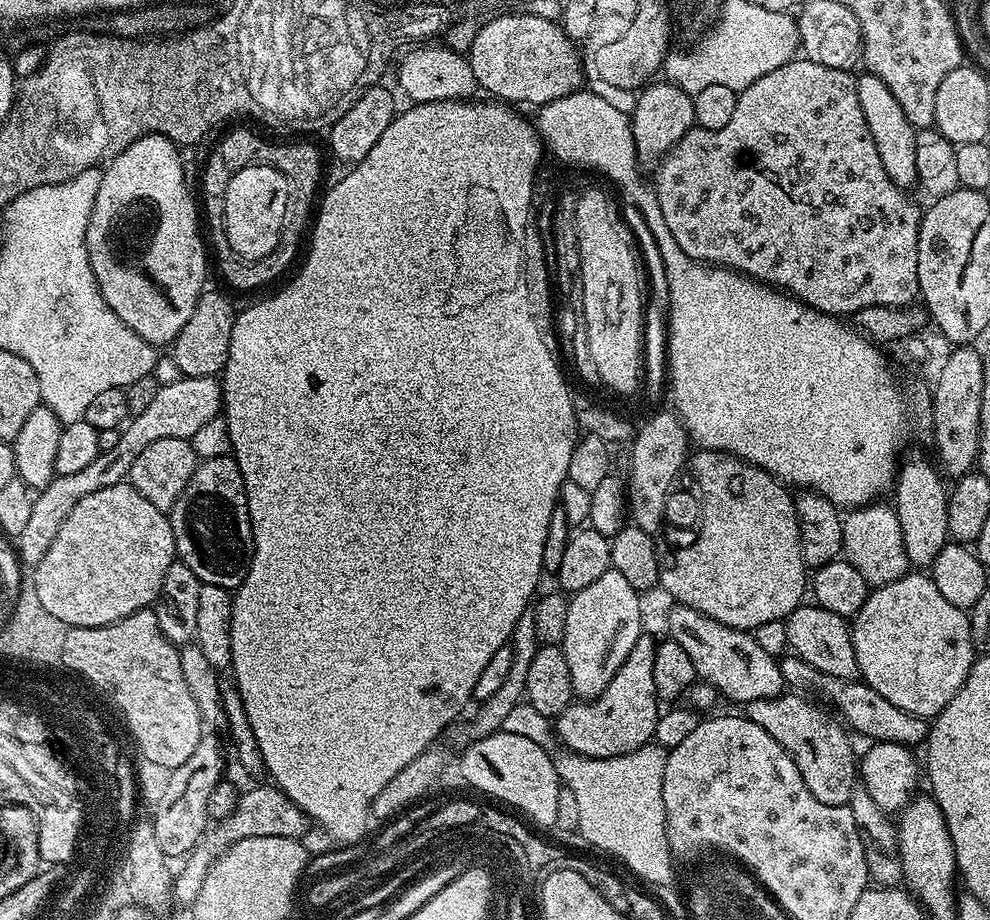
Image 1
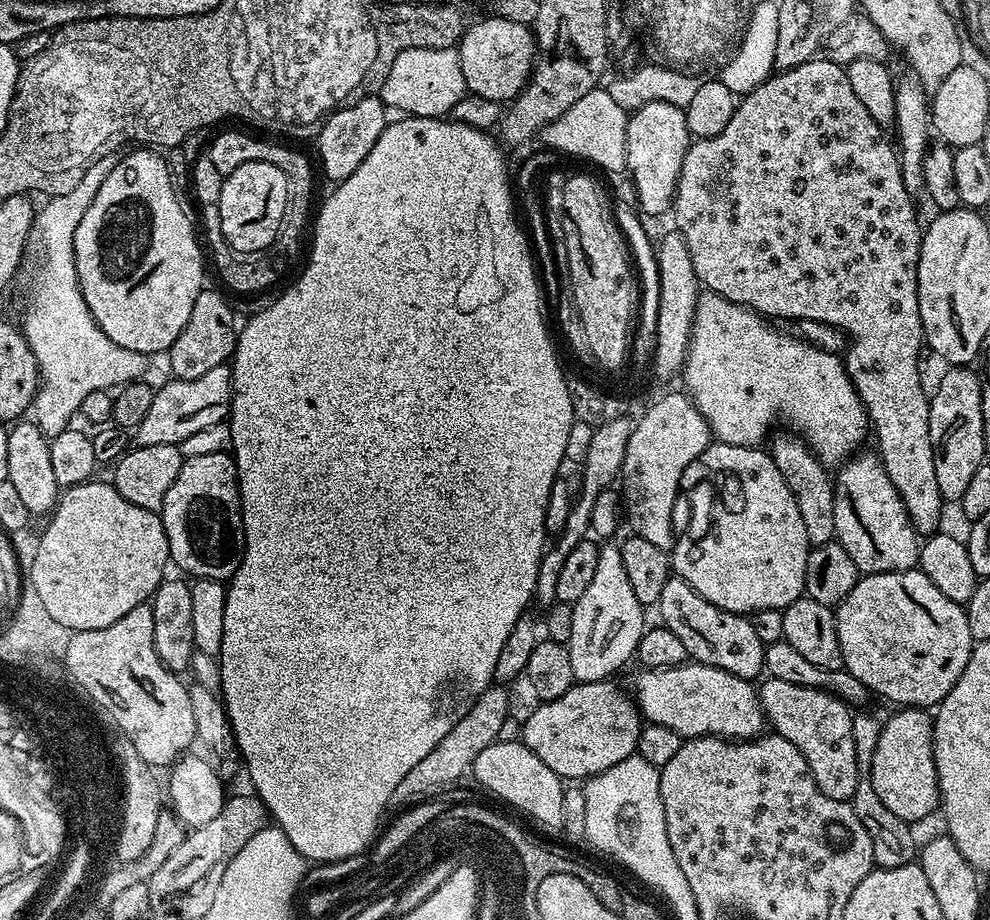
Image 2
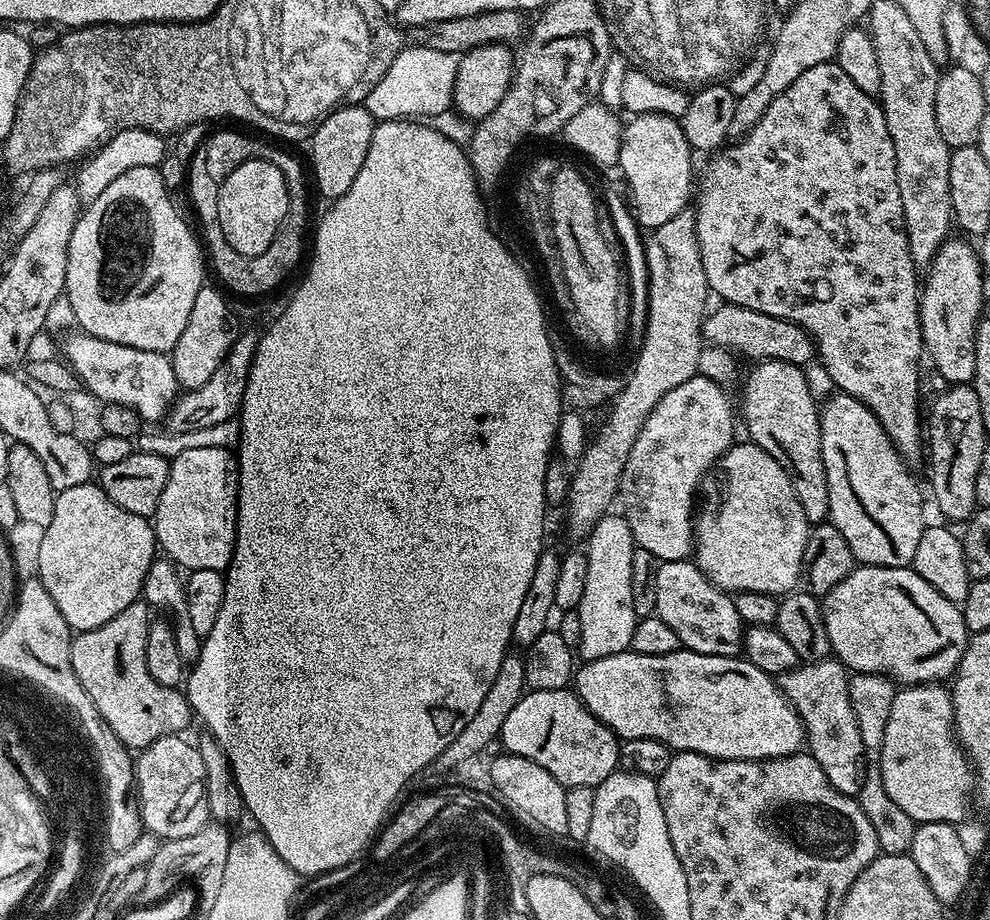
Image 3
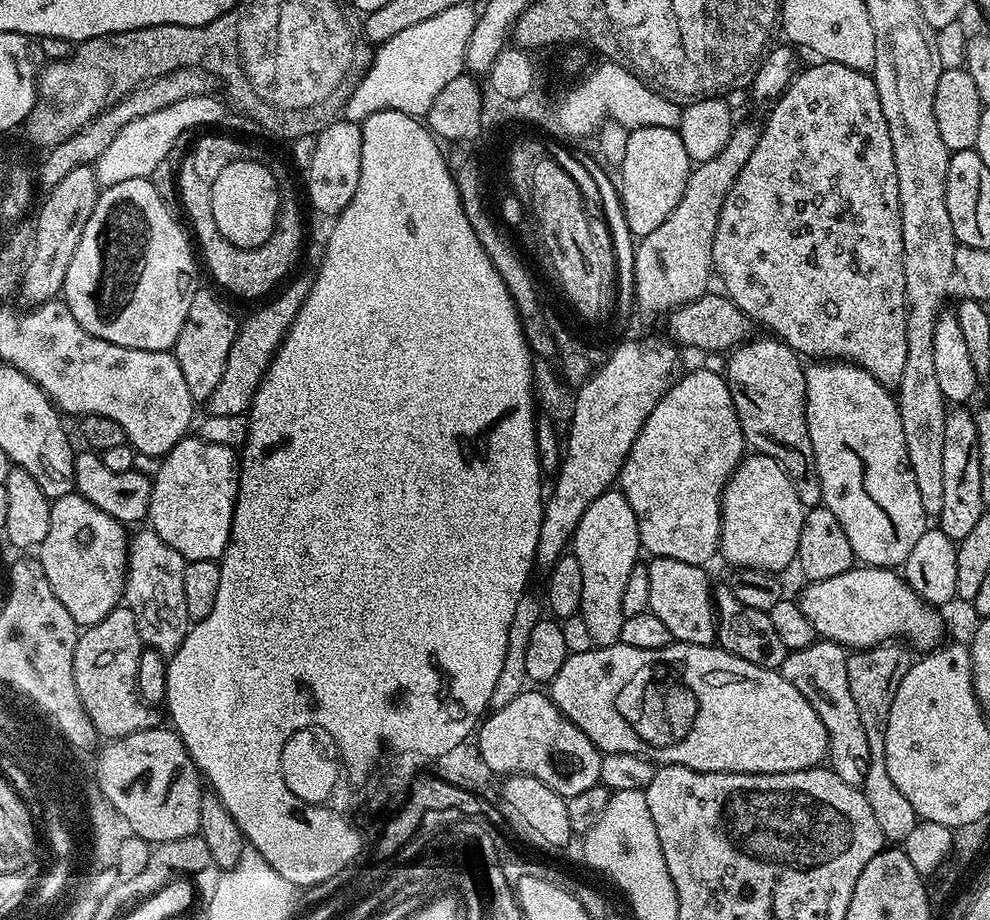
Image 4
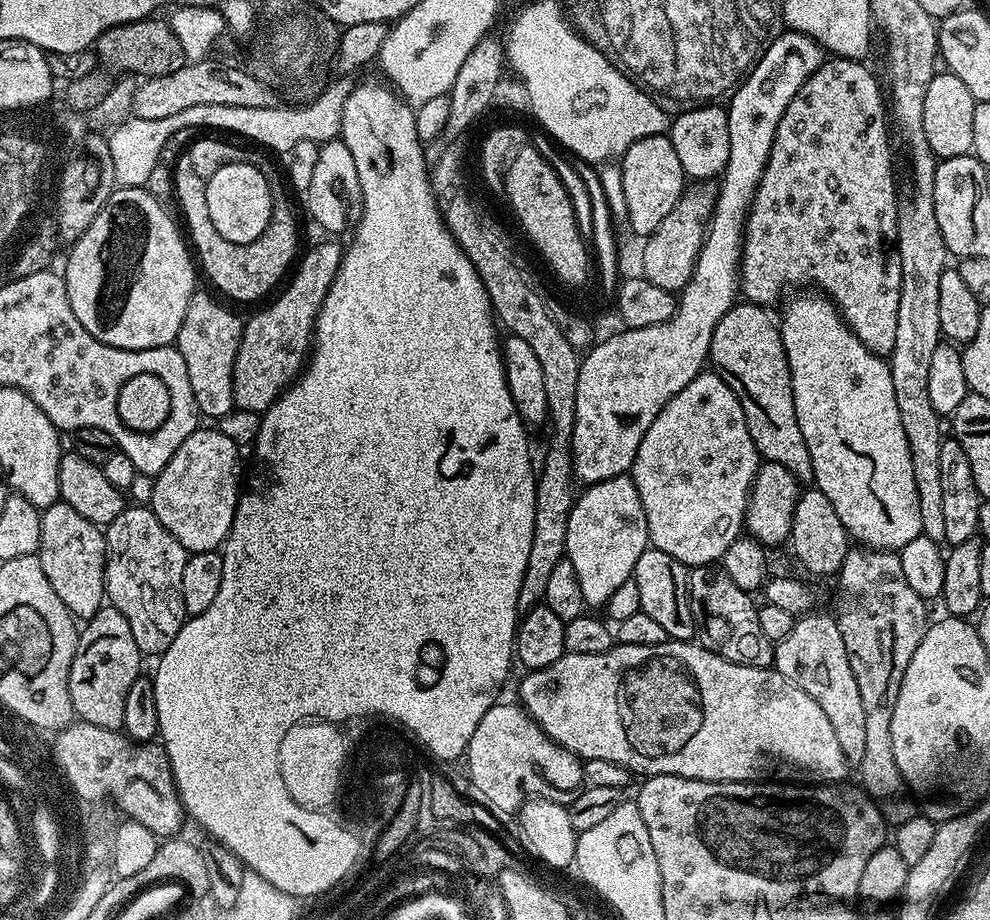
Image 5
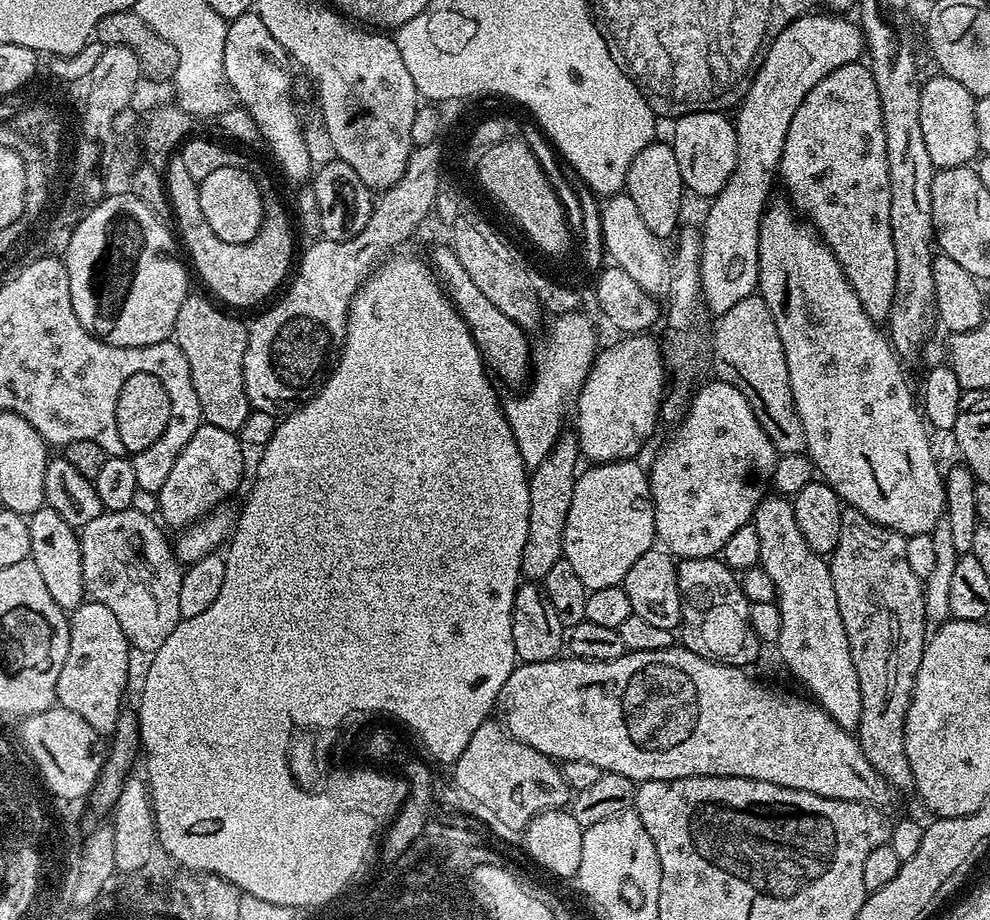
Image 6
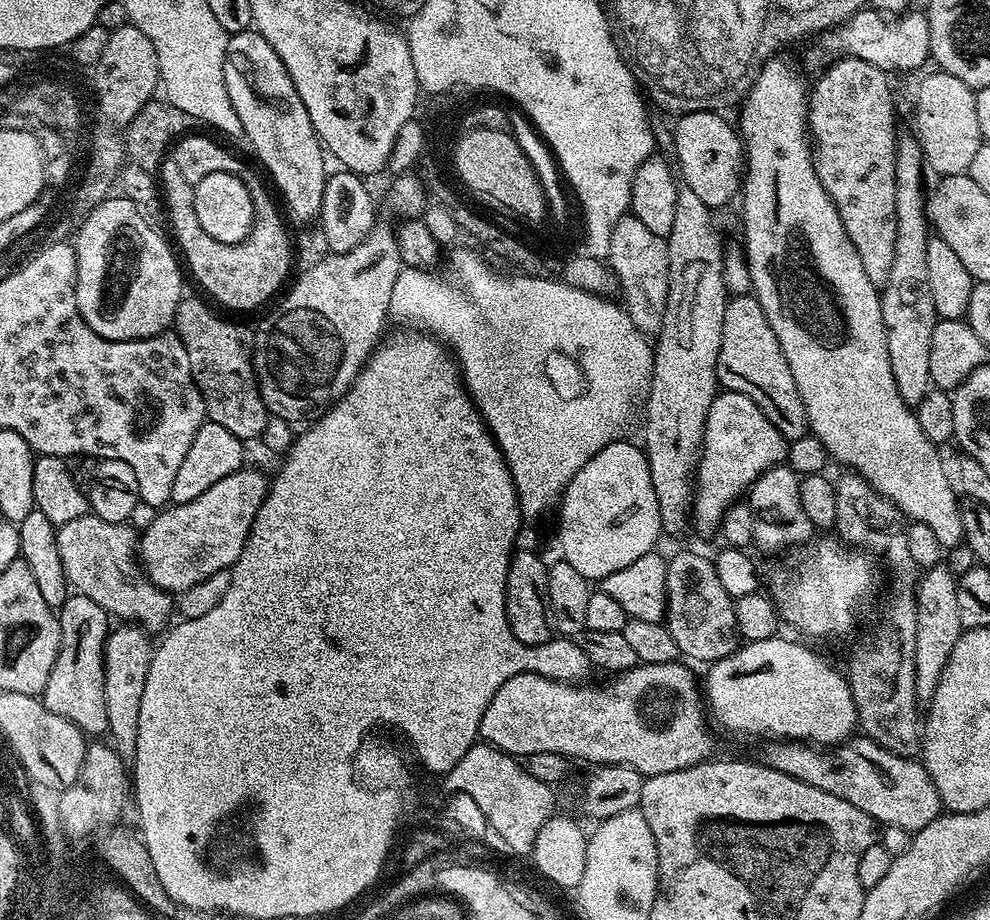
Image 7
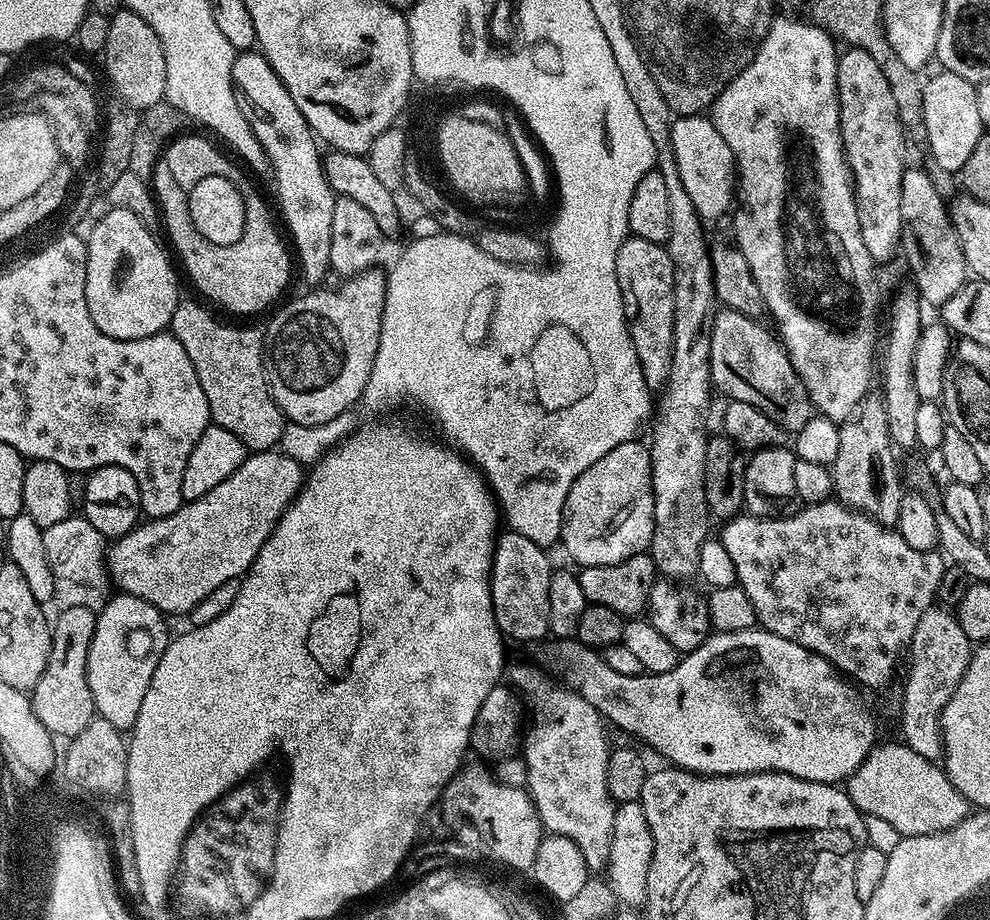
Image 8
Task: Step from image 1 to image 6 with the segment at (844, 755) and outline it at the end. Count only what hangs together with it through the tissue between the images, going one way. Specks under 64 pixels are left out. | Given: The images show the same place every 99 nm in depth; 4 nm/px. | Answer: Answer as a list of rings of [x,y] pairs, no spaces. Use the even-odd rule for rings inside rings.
[[[768,494],[756,507],[754,523],[758,530],[760,547],[759,567],[770,574],[773,589],[778,593],[782,614],[782,634],[778,634],[775,647],[780,651],[780,660],[792,671],[798,683],[804,684],[812,694],[811,699],[823,708],[824,713],[838,726],[855,733],[862,718],[862,690],[858,686],[858,670],[854,670],[854,658],[850,654],[850,642],[846,638],[846,626],[842,626],[842,614],[838,614],[838,594],[834,594],[834,582],[830,578],[828,560],[821,553],[810,550],[802,530],[798,530],[798,518],[791,499],[784,494]]]

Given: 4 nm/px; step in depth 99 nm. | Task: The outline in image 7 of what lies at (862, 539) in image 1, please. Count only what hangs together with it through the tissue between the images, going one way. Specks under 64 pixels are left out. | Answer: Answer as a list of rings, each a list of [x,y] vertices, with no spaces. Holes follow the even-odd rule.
[[[781,58],[767,60],[762,70],[756,75],[756,81],[739,105],[740,124],[738,131],[740,139],[746,149],[746,171],[742,176],[742,197],[744,205],[740,208],[740,216],[744,219],[744,244],[742,251],[748,258],[748,269],[752,279],[751,291],[756,301],[762,306],[774,334],[778,338],[778,346],[782,346],[782,354],[786,354],[786,362],[790,366],[790,374],[794,374],[794,382],[798,386],[798,394],[802,394],[802,402],[806,406],[808,426],[811,435],[816,436],[826,446],[829,457],[840,464],[845,464],[845,469],[859,474],[870,482],[874,490],[878,490],[898,510],[903,512],[909,521],[930,526],[934,534],[938,534],[938,542],[945,550],[961,544],[964,539],[962,534],[962,516],[960,514],[960,500],[953,481],[944,473],[944,464],[940,461],[941,449],[926,438],[922,426],[918,426],[913,405],[902,402],[902,394],[898,394],[898,386],[894,386],[894,370],[890,370],[890,350],[886,346],[886,326],[882,322],[882,306],[880,305],[881,289],[870,278],[866,278],[866,270],[862,266],[862,258],[858,258],[858,250],[854,250],[854,242],[850,242],[850,234],[846,234],[846,226],[830,198],[830,194],[822,186],[812,161],[813,145],[810,143],[808,130],[808,98],[809,85],[804,85],[802,77],[796,73],[792,64],[787,64]]]

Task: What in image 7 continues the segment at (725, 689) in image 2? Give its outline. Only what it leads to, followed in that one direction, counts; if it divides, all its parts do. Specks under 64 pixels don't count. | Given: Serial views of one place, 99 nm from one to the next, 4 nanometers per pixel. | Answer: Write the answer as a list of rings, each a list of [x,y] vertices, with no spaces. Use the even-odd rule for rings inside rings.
[[[662,662],[661,664],[637,663],[635,668],[613,675],[611,679],[609,679],[612,681],[610,681],[609,684],[602,685],[601,688],[596,684],[592,684],[593,682],[563,684],[558,678],[534,674],[533,672],[514,674],[514,678],[502,682],[502,684],[498,686],[498,694],[494,694],[494,696],[490,698],[490,706],[486,706],[486,714],[482,714],[479,739],[483,741],[483,743],[491,744],[493,748],[508,752],[511,756],[517,758],[526,758],[530,754],[542,754],[543,752],[562,754],[563,756],[571,758],[573,761],[589,760],[592,766],[599,766],[602,764],[625,764],[634,770],[638,770],[645,778],[657,776],[658,774],[670,774],[674,770],[682,770],[683,768],[689,768],[695,764],[703,764],[705,760],[713,755],[713,729],[710,727],[710,720],[706,715],[706,701],[702,695],[701,685],[698,683],[698,676],[695,676],[687,666],[689,667],[689,665],[684,662]],[[856,734],[847,742],[833,747],[831,750],[817,750],[807,742],[772,742],[767,745],[762,756],[763,763],[782,774],[790,774],[790,778],[798,778],[810,786],[818,786],[818,790],[826,790],[826,794],[834,794],[838,798],[846,798],[850,806],[858,806],[858,810],[866,813],[877,825],[902,826],[910,834],[915,834],[930,826],[934,818],[942,815],[942,805],[938,798],[938,790],[934,790],[934,782],[930,782],[930,774],[919,759],[910,756],[899,756],[888,752],[869,736]]]

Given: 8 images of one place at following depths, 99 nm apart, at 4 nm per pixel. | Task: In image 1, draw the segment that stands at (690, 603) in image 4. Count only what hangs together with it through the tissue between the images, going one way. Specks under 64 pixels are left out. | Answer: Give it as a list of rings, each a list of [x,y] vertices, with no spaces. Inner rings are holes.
[[[676,604],[668,612],[667,635],[686,650],[690,662],[694,662],[697,677],[715,688],[723,699],[725,696],[737,700],[737,705],[743,706],[758,698],[774,698],[785,691],[777,657],[766,654],[751,631],[731,628],[690,606]]]

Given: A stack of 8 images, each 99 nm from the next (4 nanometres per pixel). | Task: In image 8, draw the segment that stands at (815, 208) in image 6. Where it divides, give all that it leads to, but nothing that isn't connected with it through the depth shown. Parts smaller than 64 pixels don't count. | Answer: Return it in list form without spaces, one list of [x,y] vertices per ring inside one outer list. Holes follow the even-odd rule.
[[[849,47],[839,53],[836,62],[836,97],[840,107],[840,137],[844,147],[844,157],[848,163],[848,173],[852,175],[852,191],[856,194],[858,226],[862,230],[862,242],[870,250],[870,258],[883,266],[892,255],[897,255],[901,247],[902,230],[902,174],[906,167],[904,148],[906,137],[904,127],[898,118],[898,106],[894,94],[882,74],[878,62],[866,54],[866,50]]]

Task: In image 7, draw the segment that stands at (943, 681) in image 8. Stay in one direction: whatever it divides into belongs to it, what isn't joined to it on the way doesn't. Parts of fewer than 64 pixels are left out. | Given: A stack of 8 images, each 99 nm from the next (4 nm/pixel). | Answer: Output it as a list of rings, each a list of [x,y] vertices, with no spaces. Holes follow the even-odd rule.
[[[941,562],[927,569],[919,577],[914,591],[916,613],[918,614],[918,626],[914,638],[916,699],[920,702],[927,702],[931,700],[934,690],[942,678],[942,670],[950,658],[950,650],[954,650],[954,642],[958,642],[962,631],[958,618],[956,575],[948,569],[947,563]]]

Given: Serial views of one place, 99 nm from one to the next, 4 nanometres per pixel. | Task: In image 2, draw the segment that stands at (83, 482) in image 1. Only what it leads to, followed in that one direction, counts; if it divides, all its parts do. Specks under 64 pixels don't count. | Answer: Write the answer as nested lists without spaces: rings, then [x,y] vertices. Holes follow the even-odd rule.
[[[228,364],[214,366],[214,370],[202,374],[202,378],[172,378],[169,381],[169,384],[155,389],[146,418],[134,429],[134,440],[139,446],[178,446],[183,440],[190,438],[190,434],[206,430],[206,426],[225,423],[232,411],[232,369]]]

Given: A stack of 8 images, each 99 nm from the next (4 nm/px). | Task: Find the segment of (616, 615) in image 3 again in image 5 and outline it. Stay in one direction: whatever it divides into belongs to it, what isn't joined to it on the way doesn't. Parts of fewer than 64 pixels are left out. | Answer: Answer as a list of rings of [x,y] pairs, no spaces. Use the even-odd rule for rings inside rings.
[[[628,474],[587,485],[583,491],[575,497],[566,522],[564,555],[578,573],[585,605],[600,610],[622,582],[633,579],[638,558],[650,547],[646,510],[642,510],[642,498],[638,498],[638,490]]]

